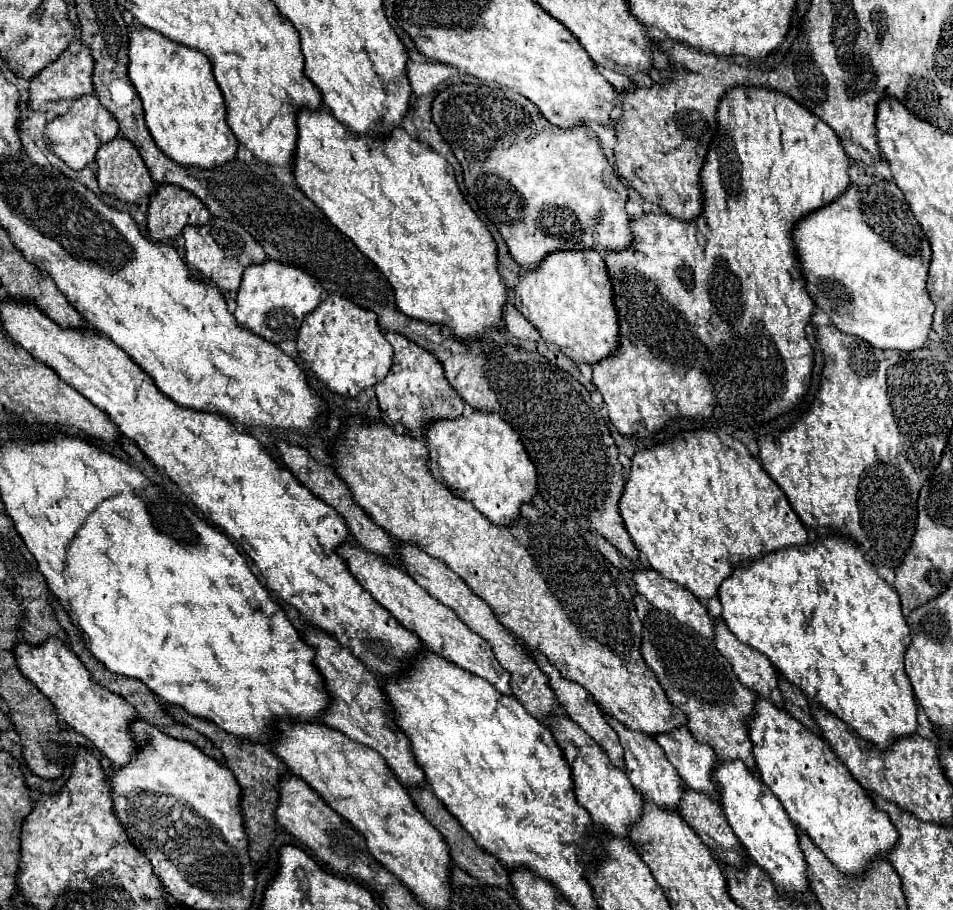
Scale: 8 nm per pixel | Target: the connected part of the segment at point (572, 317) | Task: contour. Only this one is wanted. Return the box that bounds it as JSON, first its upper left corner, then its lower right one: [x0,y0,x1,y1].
[514,250,618,364]

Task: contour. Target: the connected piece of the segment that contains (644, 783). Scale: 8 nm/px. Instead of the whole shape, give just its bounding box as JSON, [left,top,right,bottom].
[604,714,682,810]

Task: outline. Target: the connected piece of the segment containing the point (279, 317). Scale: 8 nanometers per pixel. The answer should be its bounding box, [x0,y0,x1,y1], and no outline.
[234,258,322,344]

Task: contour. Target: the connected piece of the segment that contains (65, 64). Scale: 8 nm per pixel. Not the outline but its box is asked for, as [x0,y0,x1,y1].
[28,38,92,116]

